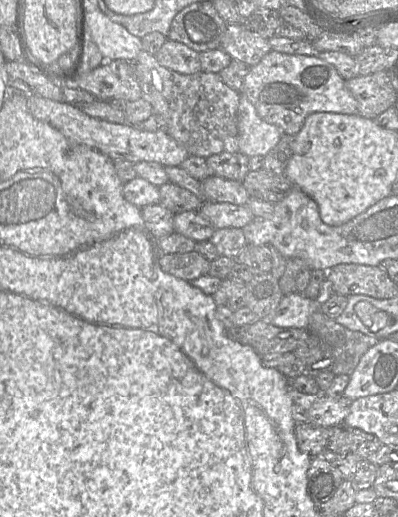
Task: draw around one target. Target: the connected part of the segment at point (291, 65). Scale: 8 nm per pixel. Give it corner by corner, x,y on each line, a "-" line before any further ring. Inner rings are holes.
271,50
258,64
251,67
244,78
241,94
250,100
264,121
278,126
285,134
296,136
307,116
312,113
357,114
357,101
345,83
346,81
332,64
316,56
290,55

